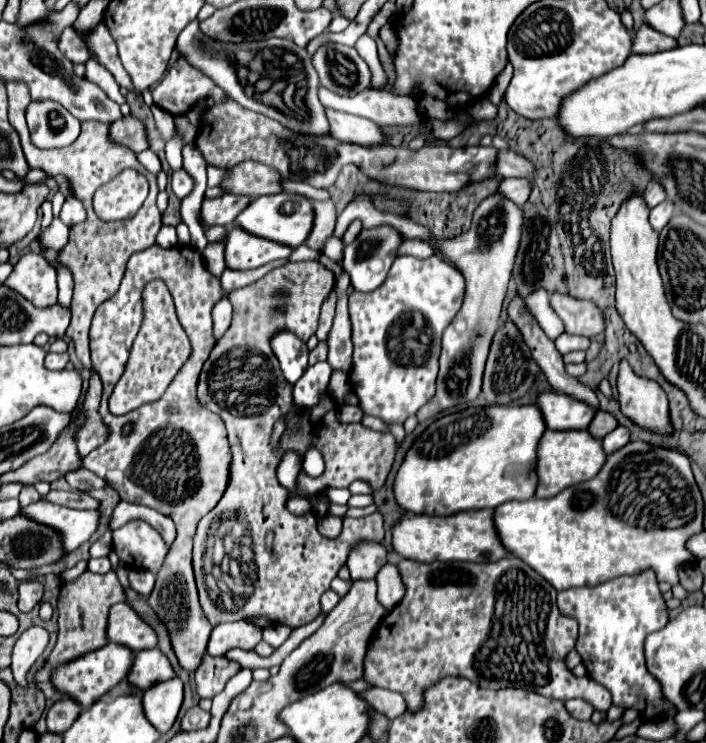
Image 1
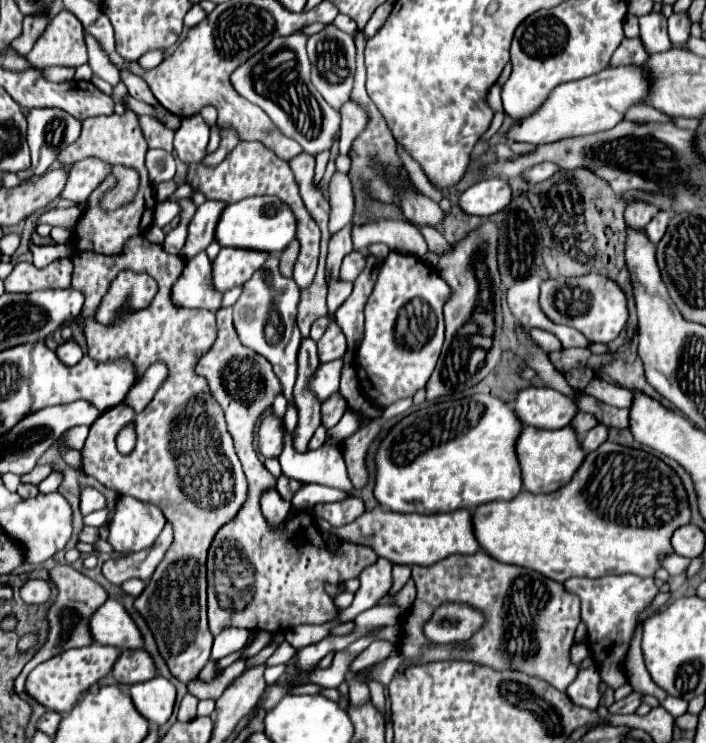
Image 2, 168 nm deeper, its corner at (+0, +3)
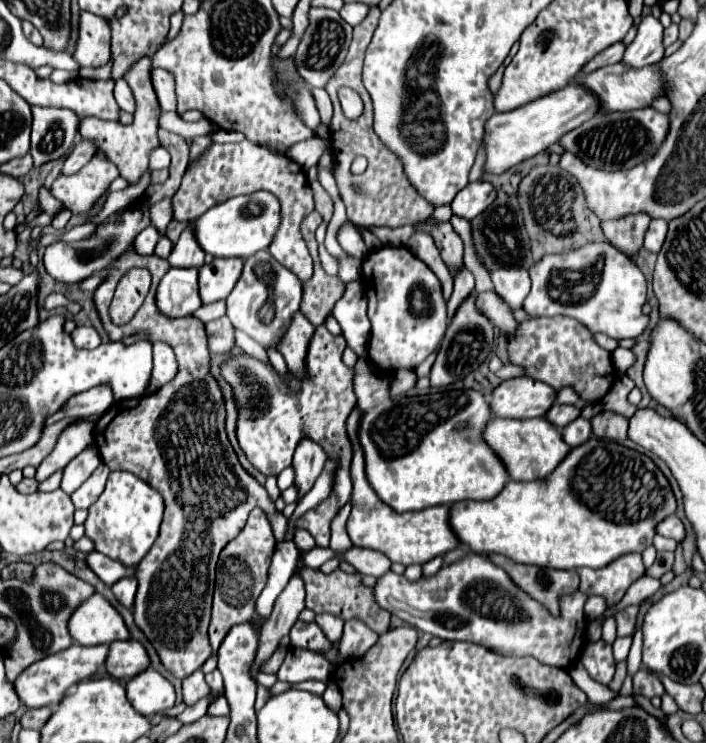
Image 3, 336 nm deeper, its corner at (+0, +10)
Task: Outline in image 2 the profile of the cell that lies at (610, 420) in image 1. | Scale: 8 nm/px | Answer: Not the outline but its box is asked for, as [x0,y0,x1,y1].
[572,410,598,436]

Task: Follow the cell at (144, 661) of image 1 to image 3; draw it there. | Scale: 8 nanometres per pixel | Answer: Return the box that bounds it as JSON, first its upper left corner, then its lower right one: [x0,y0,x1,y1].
[106,641,150,679]

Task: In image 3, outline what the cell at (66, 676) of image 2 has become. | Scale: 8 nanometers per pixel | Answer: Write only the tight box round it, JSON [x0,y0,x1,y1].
[14,645,108,707]

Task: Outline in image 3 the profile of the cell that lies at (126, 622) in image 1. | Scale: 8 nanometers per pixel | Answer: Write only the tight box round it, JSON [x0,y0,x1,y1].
[68,593,130,645]

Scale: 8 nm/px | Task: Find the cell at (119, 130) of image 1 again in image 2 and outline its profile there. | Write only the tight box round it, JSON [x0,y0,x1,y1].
[140,116,174,152]

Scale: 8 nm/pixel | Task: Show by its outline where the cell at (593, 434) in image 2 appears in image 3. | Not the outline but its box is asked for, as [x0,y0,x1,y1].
[562,417,592,447]

